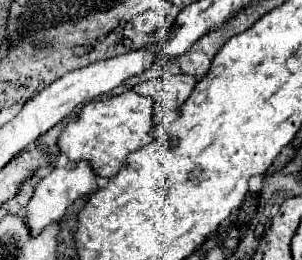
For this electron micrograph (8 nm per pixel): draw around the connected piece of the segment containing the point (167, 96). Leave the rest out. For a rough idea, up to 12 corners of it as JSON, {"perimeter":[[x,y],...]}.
{"perimeter":[[160,76],[132,90],[154,98],[154,122],[178,118],[196,78]]}

